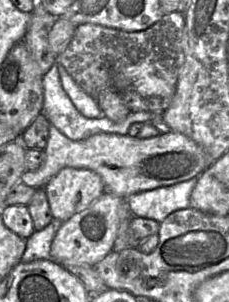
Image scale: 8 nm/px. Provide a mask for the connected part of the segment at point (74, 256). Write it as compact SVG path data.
M104 192L85 210L76 213L63 222L51 245L51 258L62 266L95 266L111 250L117 236L120 217L129 217L130 210L126 198Z

